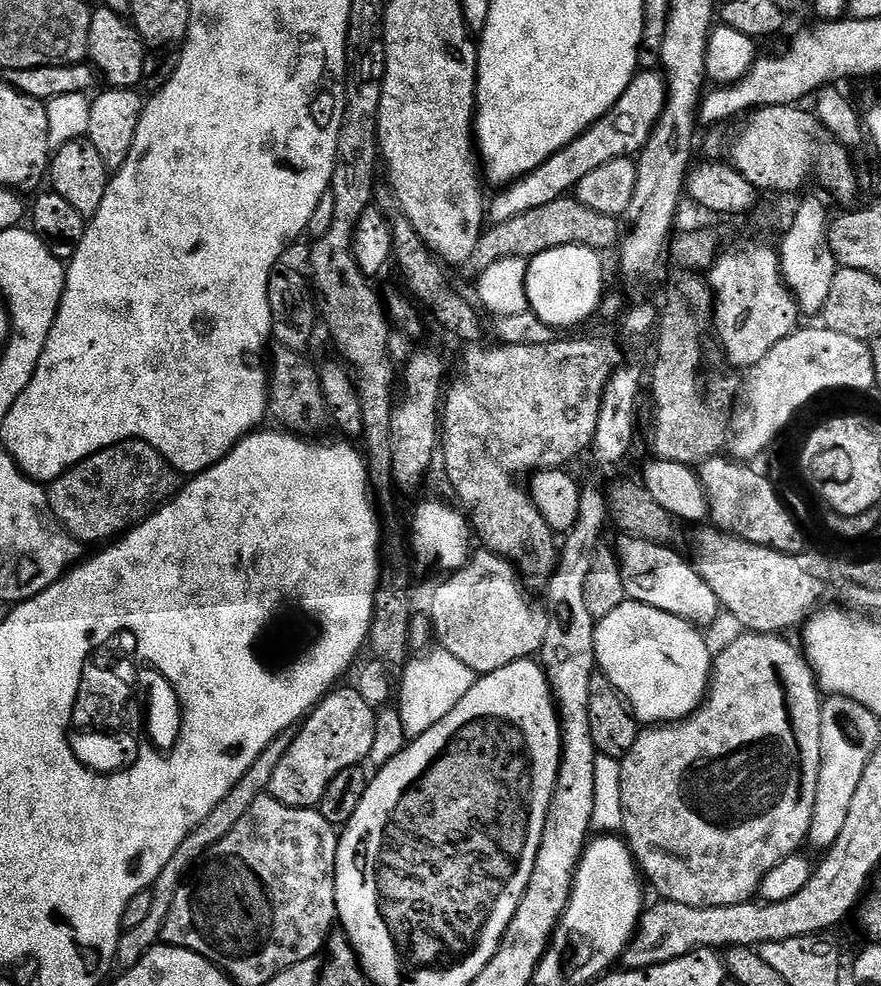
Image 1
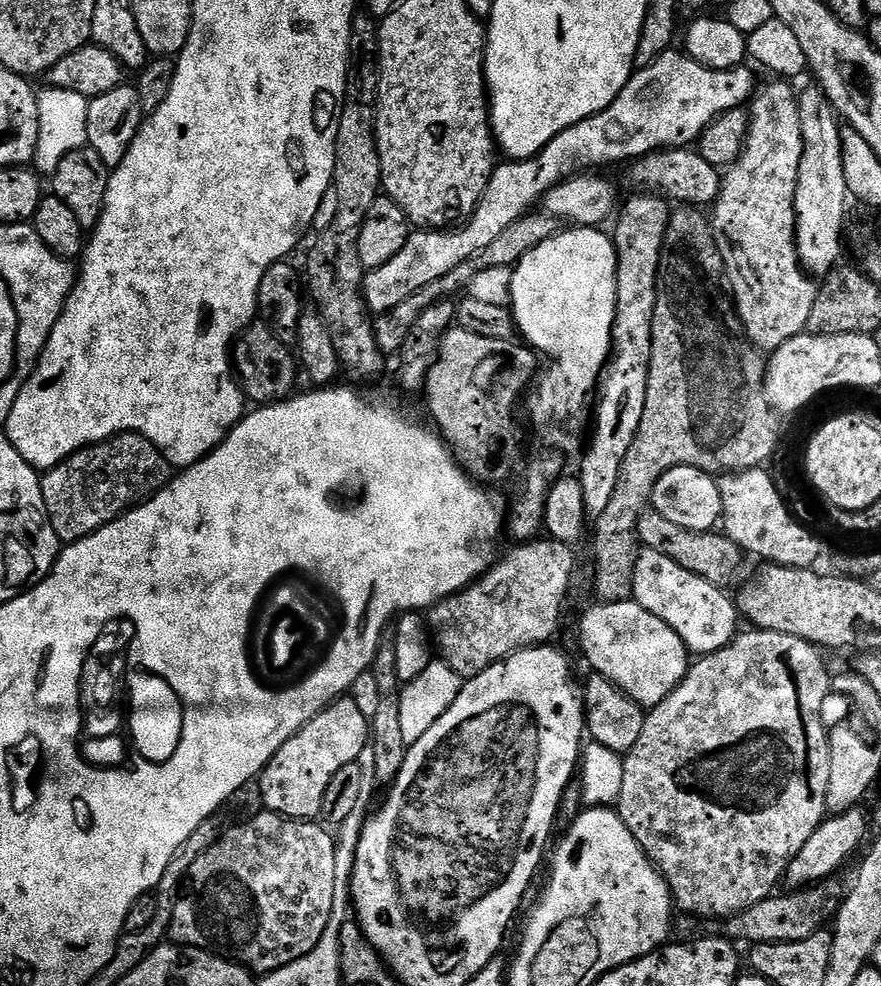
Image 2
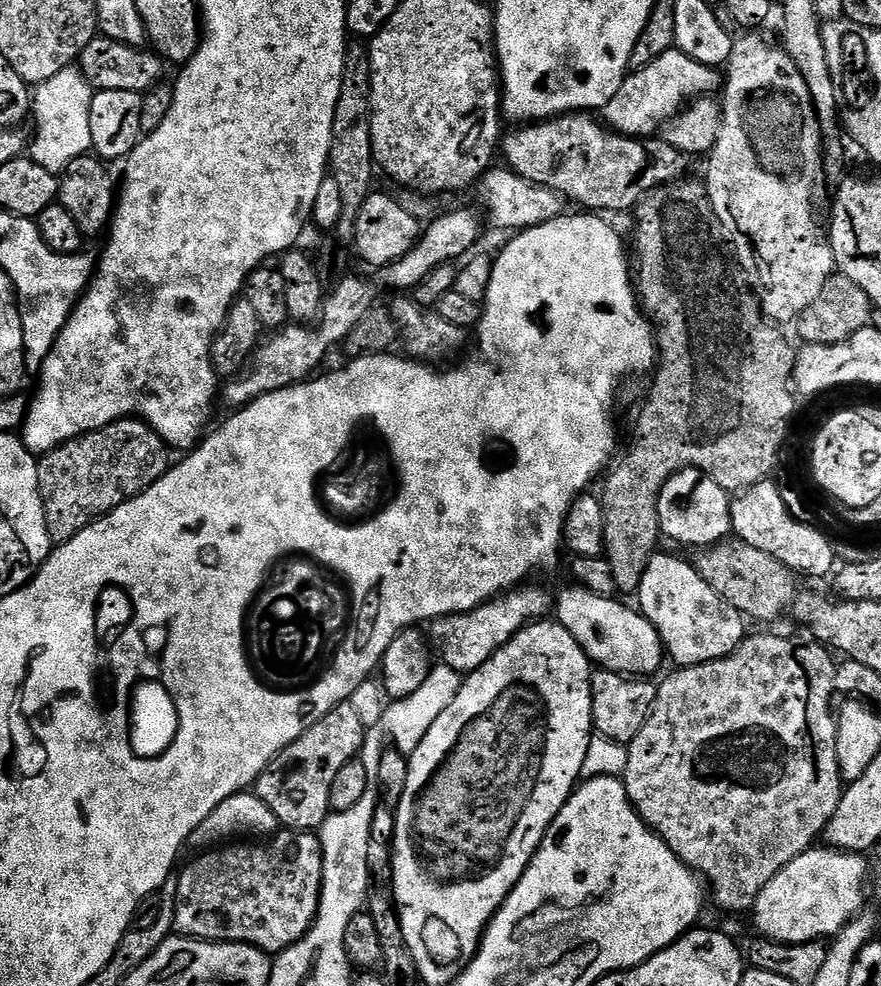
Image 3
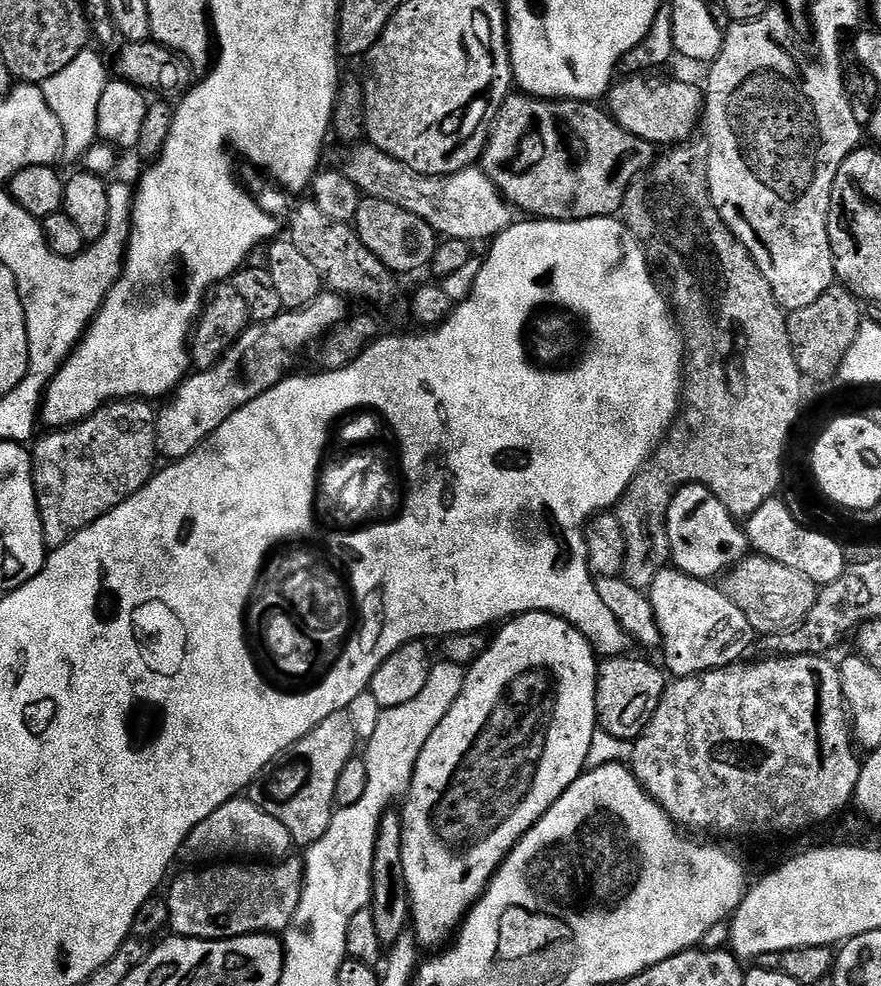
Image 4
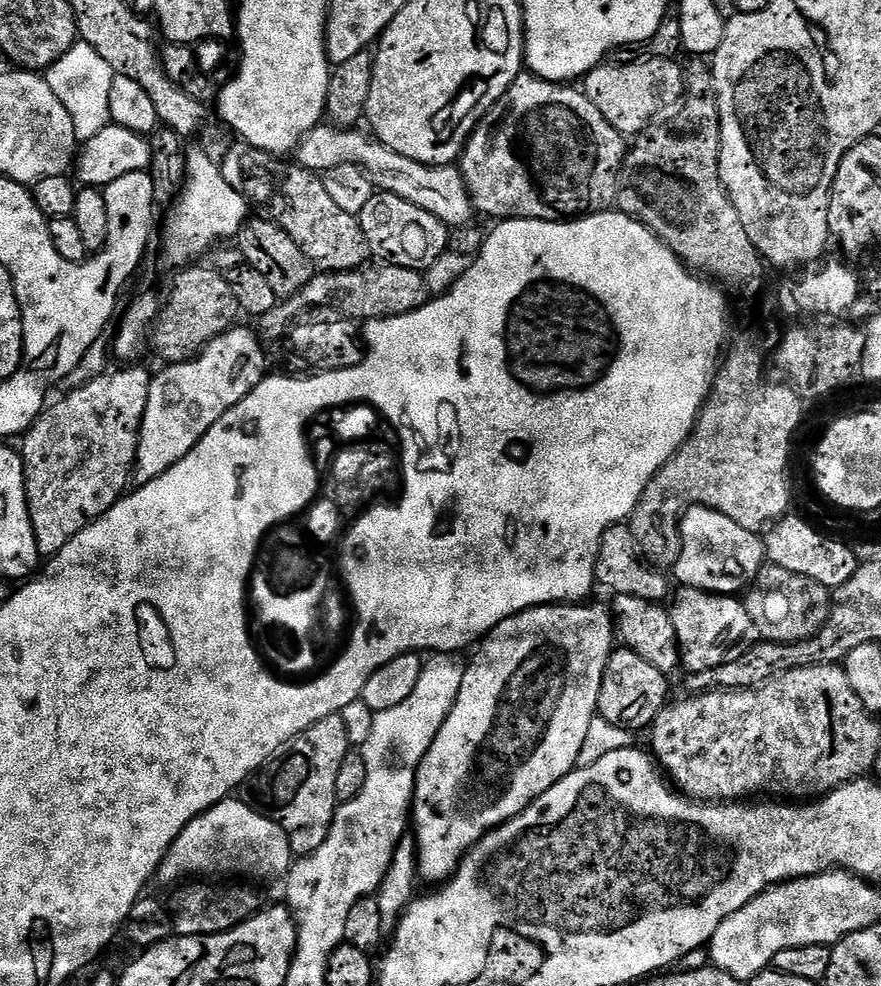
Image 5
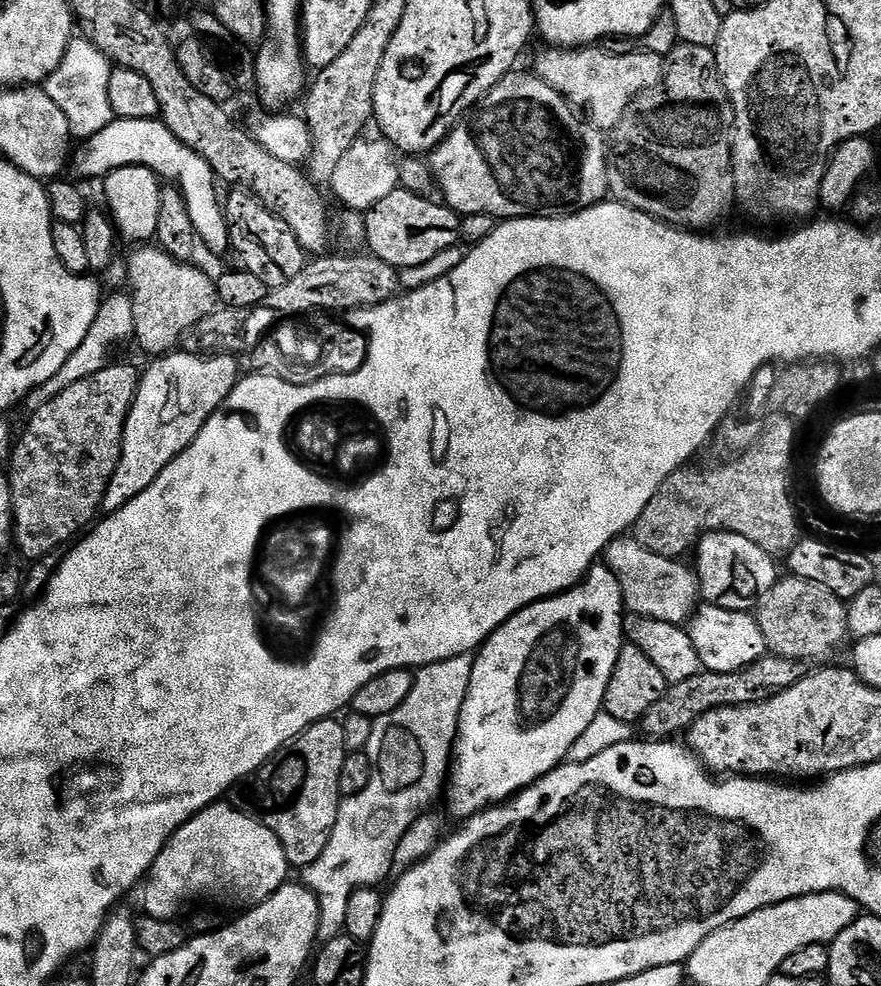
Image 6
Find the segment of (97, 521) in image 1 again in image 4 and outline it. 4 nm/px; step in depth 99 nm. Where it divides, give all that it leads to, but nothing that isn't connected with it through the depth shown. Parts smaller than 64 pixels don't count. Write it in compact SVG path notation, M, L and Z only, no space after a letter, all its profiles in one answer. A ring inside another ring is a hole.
M144 398L113 400L85 420L49 431L49 436L31 445L32 481L45 549L66 546L74 534L129 500L152 481L158 471L158 412L148 404L151 403Z

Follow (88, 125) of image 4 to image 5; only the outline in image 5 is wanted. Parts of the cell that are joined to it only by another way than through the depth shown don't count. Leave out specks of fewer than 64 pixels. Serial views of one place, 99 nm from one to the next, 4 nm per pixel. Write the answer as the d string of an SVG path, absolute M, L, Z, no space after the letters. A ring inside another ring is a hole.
M81 40L46 70L45 80L62 106L69 111L77 141L89 140L110 122L109 98L114 76L110 64L103 61L92 46Z

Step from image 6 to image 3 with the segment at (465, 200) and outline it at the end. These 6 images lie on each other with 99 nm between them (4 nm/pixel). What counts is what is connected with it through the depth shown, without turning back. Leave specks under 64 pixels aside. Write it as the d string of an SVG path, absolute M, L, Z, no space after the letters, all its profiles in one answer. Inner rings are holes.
M574 112L571 114L565 114L555 117L543 122L533 123L531 126L520 126L517 132L512 132L503 137L502 140L502 156L506 159L507 167L511 168L516 175L529 180L530 182L537 184L538 186L546 186L552 188L556 192L559 192L564 197L565 201L571 202L572 200L576 204L581 204L581 209L591 210L596 214L608 214L604 212L624 212L627 210L635 209L636 205L640 203L640 199L647 194L647 192L653 192L655 188L661 188L664 184L673 184L675 180L681 179L685 175L684 172L688 168L690 163L689 157L685 153L680 152L674 146L670 146L670 142L663 138L641 138L638 136L622 136L618 132L609 130L599 119L596 120L592 114L585 114L582 112Z

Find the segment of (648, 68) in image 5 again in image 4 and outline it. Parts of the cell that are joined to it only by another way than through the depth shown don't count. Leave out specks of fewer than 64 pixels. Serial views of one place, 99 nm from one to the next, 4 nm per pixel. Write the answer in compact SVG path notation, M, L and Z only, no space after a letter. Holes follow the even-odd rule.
M632 74L617 79L608 89L606 108L630 134L657 146L679 146L693 139L692 131L702 120L706 96L684 80L660 80L656 74Z

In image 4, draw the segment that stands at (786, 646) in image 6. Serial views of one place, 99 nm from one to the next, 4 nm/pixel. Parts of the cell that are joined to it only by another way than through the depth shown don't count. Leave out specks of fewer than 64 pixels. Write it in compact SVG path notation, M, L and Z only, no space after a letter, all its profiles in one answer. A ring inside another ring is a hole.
M749 554L739 560L724 573L718 587L746 614L746 622L760 636L779 636L799 626L806 614L810 614L818 591L818 586L806 574L759 554Z

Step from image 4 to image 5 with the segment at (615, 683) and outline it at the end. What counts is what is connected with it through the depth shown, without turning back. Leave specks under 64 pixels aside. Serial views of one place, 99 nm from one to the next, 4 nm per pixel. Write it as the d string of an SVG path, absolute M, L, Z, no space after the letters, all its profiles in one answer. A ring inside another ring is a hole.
M617 647L606 662L606 674L602 674L602 690L598 690L596 711L613 726L622 726L622 730L637 734L643 733L643 728L644 731L651 729L657 714L669 703L668 680L665 672L650 666L650 662L634 654L634 650Z

